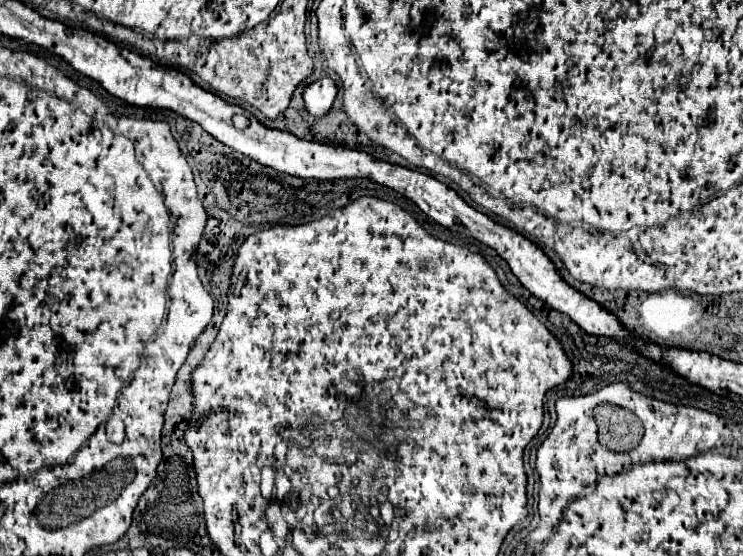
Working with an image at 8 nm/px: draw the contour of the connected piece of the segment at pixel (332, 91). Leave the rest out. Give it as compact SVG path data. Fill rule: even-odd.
M323 76L315 82L311 82L305 92L303 92L303 100L305 100L305 108L309 110L309 114L313 116L323 116L333 100L337 96L337 86L329 76Z

